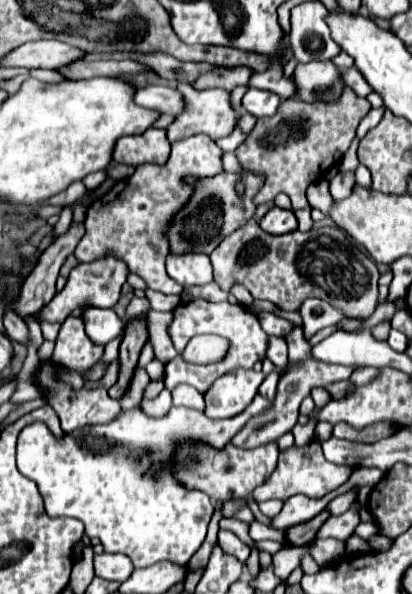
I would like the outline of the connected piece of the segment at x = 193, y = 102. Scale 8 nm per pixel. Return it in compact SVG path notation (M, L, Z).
M179 83L177 91L183 93L183 97L187 99L187 111L183 111L183 115L177 115L175 121L169 125L167 137L171 137L171 143L181 141L181 139L191 137L191 135L197 135L197 133L205 133L213 141L233 133L233 129L237 125L237 113L231 107L229 91L225 91L225 89L201 89L199 91L187 83Z

